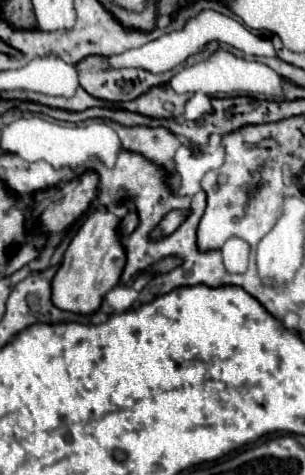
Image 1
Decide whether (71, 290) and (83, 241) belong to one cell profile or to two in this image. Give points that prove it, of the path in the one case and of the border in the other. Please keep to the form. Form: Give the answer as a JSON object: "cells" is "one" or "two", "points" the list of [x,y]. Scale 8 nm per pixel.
{"cells":"one","points":[[85,270]]}

